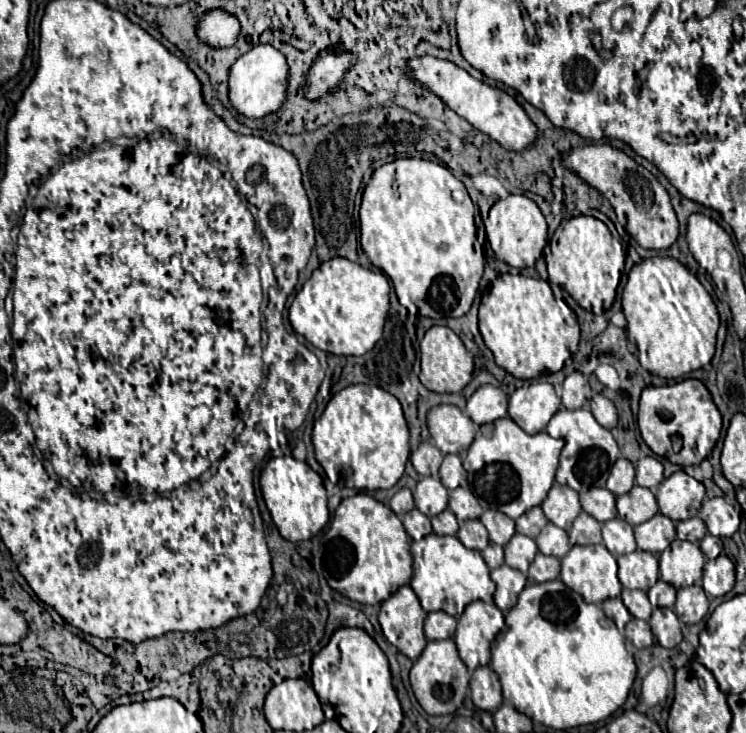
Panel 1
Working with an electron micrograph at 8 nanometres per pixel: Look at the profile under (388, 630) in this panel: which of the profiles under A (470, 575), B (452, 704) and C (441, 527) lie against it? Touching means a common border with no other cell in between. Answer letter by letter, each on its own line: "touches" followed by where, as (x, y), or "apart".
A: touches (418, 598)
B: touches (421, 651)
C: apart

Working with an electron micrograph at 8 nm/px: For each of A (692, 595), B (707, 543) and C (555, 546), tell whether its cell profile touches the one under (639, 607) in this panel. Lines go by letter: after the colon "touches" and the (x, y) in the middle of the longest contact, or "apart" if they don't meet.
A: apart
B: apart
C: apart

